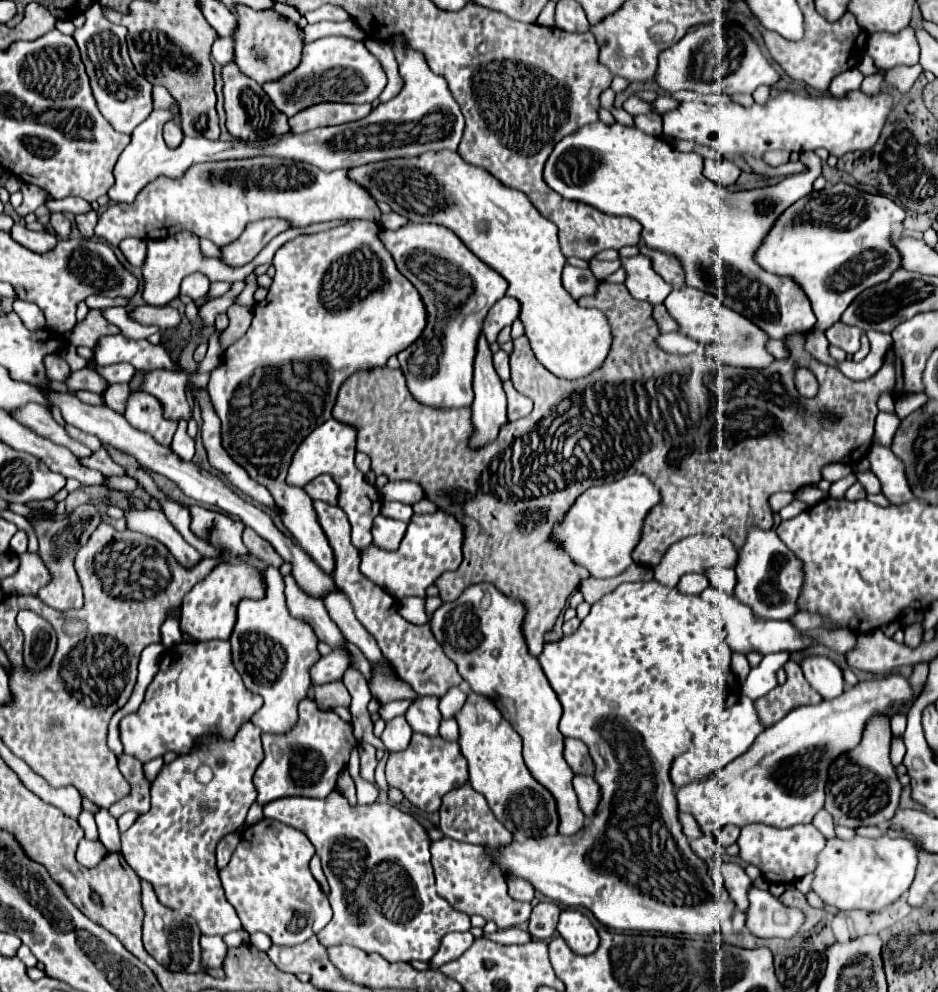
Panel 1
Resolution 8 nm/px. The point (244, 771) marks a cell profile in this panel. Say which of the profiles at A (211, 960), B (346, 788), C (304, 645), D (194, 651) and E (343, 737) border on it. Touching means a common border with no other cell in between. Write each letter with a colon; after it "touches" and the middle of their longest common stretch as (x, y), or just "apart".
A: touches (212, 934)
B: apart
C: touches (255, 726)
D: touches (214, 738)
E: touches (257, 767)

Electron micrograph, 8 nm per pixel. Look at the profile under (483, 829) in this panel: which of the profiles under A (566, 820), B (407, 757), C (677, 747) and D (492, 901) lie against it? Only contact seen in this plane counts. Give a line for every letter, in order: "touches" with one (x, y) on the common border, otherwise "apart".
A: apart
B: touches (448, 792)
C: touches (499, 845)
D: touches (464, 842)

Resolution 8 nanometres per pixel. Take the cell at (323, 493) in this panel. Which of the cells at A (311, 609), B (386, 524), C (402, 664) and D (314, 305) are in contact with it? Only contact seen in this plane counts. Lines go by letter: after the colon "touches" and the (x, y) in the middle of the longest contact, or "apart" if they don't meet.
A: apart
B: apart
C: touches (325, 502)
D: touches (307, 494)

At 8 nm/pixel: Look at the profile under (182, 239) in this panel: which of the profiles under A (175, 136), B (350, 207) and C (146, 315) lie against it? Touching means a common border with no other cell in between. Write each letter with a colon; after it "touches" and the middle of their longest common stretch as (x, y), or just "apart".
A: apart
B: touches (174, 231)
C: touches (157, 306)

